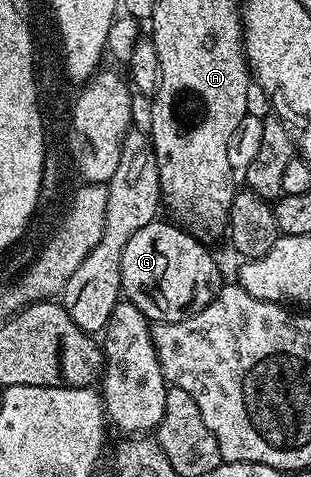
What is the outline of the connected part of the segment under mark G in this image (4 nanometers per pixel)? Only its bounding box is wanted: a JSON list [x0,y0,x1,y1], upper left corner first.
[121,219,223,323]

